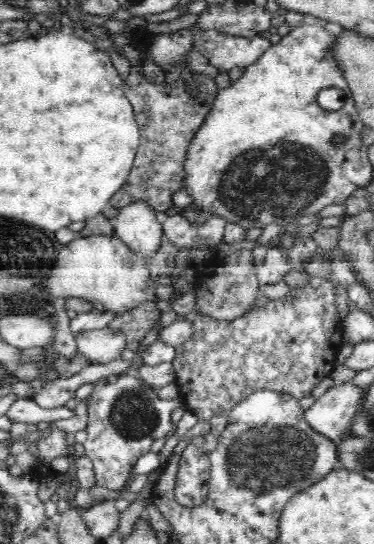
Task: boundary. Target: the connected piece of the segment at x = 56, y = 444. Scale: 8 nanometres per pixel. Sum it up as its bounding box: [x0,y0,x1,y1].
[28,428,68,483]

